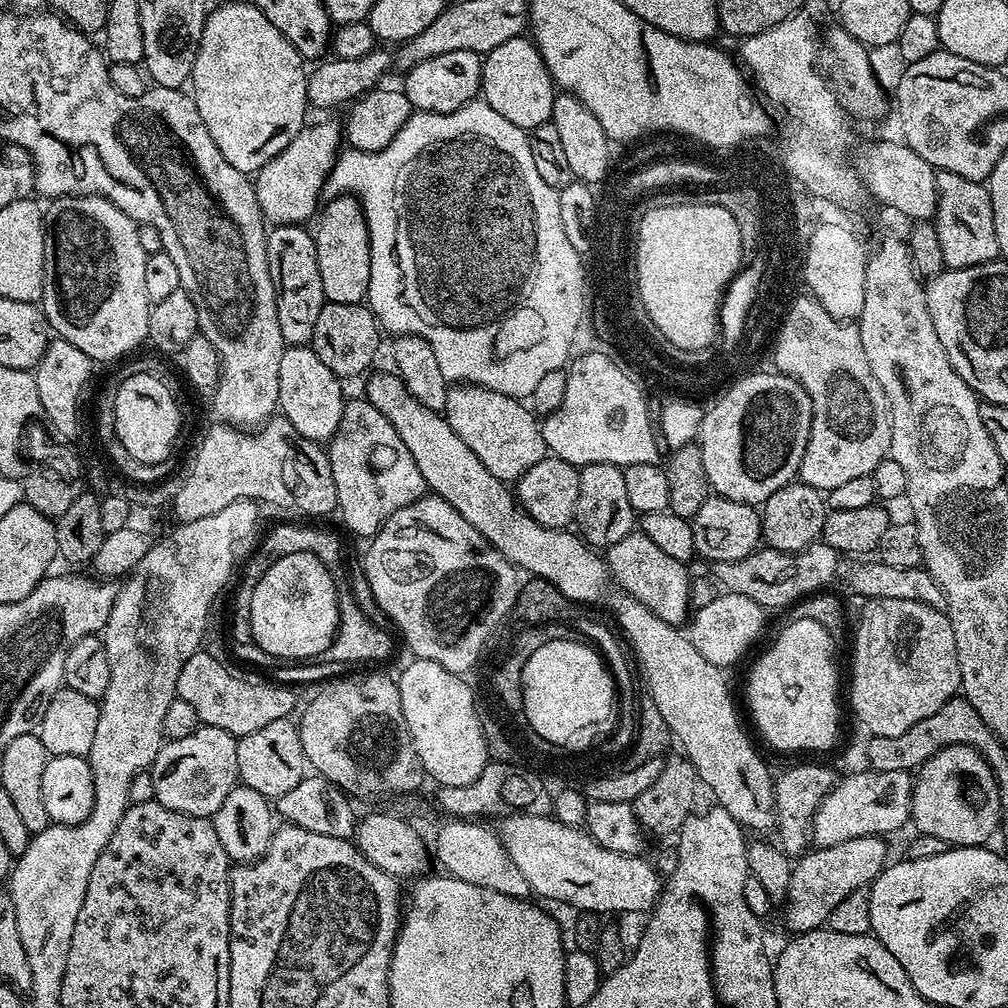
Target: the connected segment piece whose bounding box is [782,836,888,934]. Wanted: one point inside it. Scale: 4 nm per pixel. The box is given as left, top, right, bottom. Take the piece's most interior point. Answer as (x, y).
(822, 877)

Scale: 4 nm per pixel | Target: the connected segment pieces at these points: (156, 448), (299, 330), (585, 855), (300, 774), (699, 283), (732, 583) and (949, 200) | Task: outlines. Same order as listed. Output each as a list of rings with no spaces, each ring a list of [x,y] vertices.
[[[134,374],[126,378],[115,392],[114,398],[114,430],[116,438],[120,440],[130,454],[137,460],[146,464],[158,464],[173,455],[176,442],[181,439],[181,409],[182,404],[178,402],[177,394],[171,393],[170,390],[158,378],[152,378],[150,374]]]
[[[278,224],[267,233],[266,258],[272,285],[276,291],[278,330],[282,330],[285,345],[311,345],[314,326],[324,305],[322,274],[318,274],[316,238],[307,227],[298,224]]]
[[[510,815],[499,821],[498,835],[510,858],[518,870],[522,870],[522,878],[526,878],[529,889],[533,893],[545,896],[548,900],[557,900],[560,904],[569,904],[580,912],[644,912],[656,907],[662,895],[662,876],[651,863],[644,861],[643,855],[623,856],[614,850],[606,850],[606,846],[598,846],[594,838],[589,836],[583,827],[566,826],[552,816],[518,816]]]
[[[295,719],[269,722],[267,726],[254,730],[254,734],[239,737],[236,745],[238,746],[239,783],[245,788],[258,790],[258,794],[275,798],[294,790],[294,786],[298,786],[298,782],[302,782],[305,778],[306,761],[300,729]]]
[[[687,204],[686,206],[662,206],[641,215],[636,231],[636,281],[646,306],[646,314],[654,318],[654,326],[674,342],[690,348],[708,348],[708,337],[712,337],[712,320],[716,320],[716,296],[720,287],[728,287],[732,278],[742,267],[738,222],[730,218],[730,210],[709,204]]]
[[[817,542],[800,552],[779,552],[767,546],[761,546],[746,558],[734,563],[713,563],[710,572],[724,592],[742,594],[758,602],[765,610],[771,608],[787,609],[804,597],[819,593],[840,572],[841,553],[835,552],[829,544]]]
[[[936,173],[937,230],[942,258],[948,268],[969,268],[999,257],[998,234],[994,234],[994,210],[987,187],[979,180],[962,178],[962,174]]]

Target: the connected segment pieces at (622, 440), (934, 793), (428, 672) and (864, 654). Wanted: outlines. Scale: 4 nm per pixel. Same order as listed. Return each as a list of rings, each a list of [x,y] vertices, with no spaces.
[[[601,353],[573,359],[566,371],[566,398],[562,398],[558,410],[543,417],[540,426],[545,449],[560,460],[577,466],[657,463],[658,457],[652,448],[624,448],[627,444],[652,444],[658,440],[653,417],[646,414],[646,402],[641,401],[640,392],[634,392],[624,378],[606,366]]]
[[[946,746],[938,750],[931,758],[915,769],[912,781],[911,823],[916,823],[915,831],[921,836],[942,838],[950,846],[974,848],[989,843],[988,839],[997,835],[1000,827],[1000,799],[998,786],[990,766],[970,746]]]
[[[421,660],[411,661],[404,668],[404,673],[398,676],[400,697],[402,698],[402,714],[406,718],[406,726],[410,730],[410,738],[414,742],[414,750],[422,762],[425,773],[432,776],[440,786],[466,786],[466,782],[474,782],[478,774],[490,759],[487,752],[487,742],[484,740],[482,726],[476,713],[477,697],[468,689],[468,684],[463,675],[446,670],[438,666],[438,662]]]
[[[906,598],[868,600],[865,605],[856,628],[856,649],[852,652],[852,712],[869,728],[872,736],[906,734],[914,722],[930,718],[934,710],[942,710],[942,706],[960,692],[958,650],[954,646],[952,623],[944,612],[922,602],[906,602]]]

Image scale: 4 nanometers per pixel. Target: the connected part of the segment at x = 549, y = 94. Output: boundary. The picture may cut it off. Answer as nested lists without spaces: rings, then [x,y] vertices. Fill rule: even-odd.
[[[527,35],[510,38],[510,42],[502,42],[502,46],[494,46],[494,50],[486,53],[482,60],[480,90],[485,104],[498,110],[502,118],[514,122],[514,126],[525,130],[551,121],[554,102],[558,95],[558,89],[552,82],[546,62]]]

